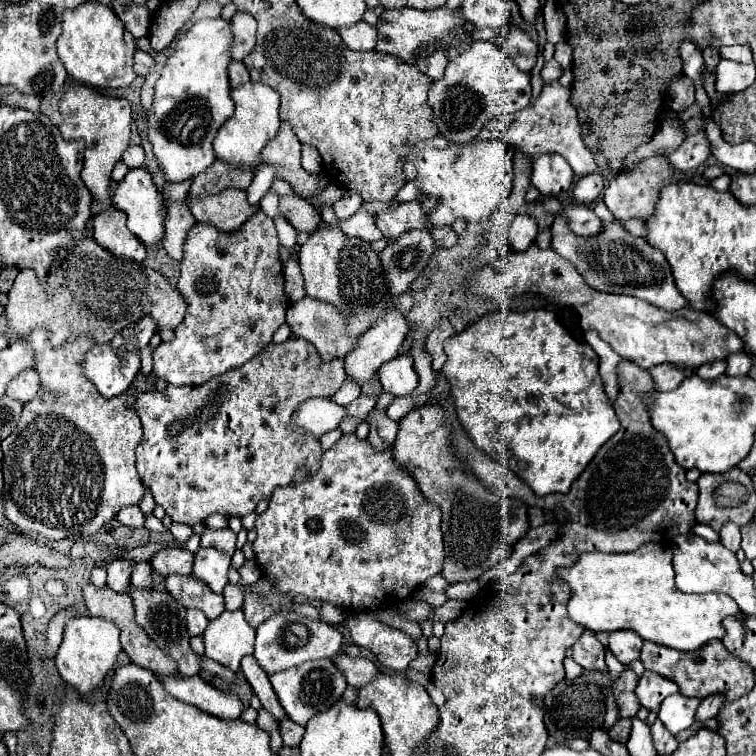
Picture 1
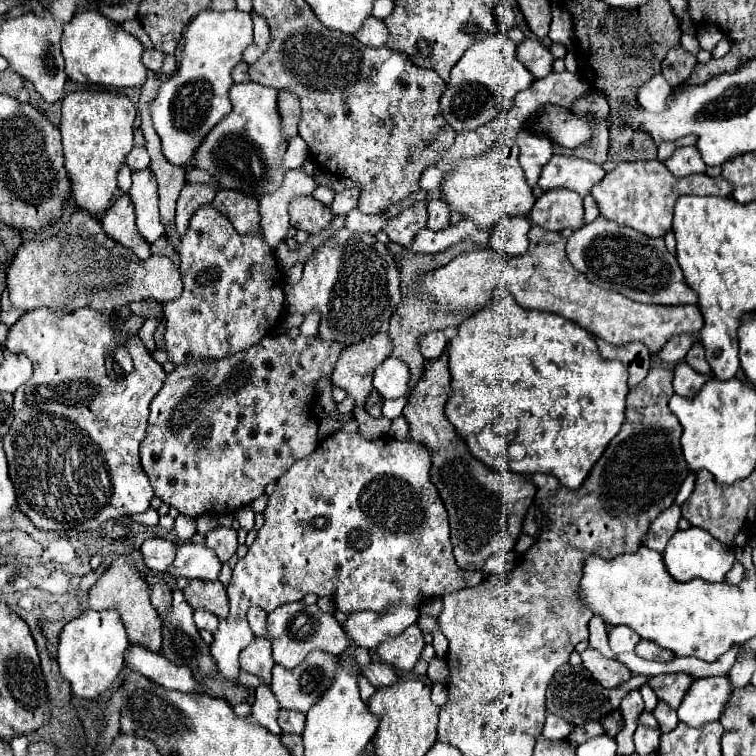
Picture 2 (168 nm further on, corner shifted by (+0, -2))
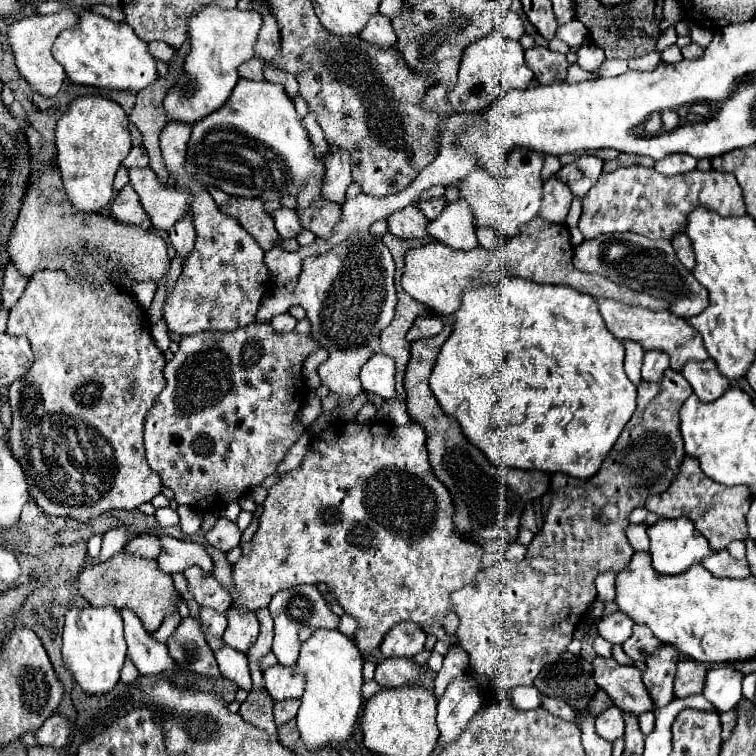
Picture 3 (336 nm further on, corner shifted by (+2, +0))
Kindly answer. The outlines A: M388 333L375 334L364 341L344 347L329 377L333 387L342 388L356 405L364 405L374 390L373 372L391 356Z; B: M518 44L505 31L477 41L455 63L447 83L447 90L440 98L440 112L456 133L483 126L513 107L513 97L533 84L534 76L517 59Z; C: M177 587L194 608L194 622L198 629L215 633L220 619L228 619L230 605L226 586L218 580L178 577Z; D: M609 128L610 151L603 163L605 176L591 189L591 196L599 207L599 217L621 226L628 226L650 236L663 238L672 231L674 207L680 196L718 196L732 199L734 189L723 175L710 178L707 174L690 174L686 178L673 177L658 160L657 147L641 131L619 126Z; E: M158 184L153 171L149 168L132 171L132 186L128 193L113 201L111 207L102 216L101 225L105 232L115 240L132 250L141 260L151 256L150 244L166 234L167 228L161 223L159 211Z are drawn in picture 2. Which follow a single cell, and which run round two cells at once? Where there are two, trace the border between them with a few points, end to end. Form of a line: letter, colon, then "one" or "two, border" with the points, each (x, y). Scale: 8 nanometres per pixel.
A: one
B: one
C: two, border (194, 609), (206, 609), (220, 618)
D: two, border (657, 160), (622, 161), (605, 173)
E: two, border (128, 193), (134, 207), (136, 229), (149, 244)

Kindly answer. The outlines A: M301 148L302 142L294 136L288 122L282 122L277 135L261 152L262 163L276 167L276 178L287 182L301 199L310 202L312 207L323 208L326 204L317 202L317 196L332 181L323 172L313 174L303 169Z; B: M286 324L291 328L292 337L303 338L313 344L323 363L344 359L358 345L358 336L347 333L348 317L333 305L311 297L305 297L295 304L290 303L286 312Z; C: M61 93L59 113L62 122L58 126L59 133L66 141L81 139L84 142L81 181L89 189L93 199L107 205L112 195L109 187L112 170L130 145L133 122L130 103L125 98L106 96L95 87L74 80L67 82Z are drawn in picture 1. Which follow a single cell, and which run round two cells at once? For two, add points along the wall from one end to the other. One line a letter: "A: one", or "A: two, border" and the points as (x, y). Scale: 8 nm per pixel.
A: one
B: one
C: one

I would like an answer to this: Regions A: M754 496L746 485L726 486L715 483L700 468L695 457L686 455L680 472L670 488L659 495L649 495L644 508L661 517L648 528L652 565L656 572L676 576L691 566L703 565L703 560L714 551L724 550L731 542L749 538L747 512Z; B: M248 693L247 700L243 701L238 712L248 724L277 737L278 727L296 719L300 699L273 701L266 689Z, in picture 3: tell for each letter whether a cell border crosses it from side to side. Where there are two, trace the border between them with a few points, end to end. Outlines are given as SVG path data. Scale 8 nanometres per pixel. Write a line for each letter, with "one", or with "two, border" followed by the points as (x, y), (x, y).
A: two, border (661, 518), (681, 516), (687, 518), (714, 550)
B: two, border (274, 701), (271, 711), (273, 721), (278, 726)

